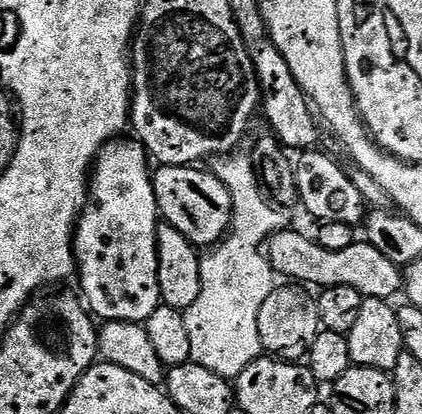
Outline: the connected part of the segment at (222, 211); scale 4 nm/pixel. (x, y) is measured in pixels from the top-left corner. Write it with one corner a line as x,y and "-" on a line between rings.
162,166
153,173
154,193
158,199
159,205
170,207
170,216
168,223
176,230
186,233
188,242
192,242
194,247
199,250
209,250
216,244
222,243
227,232
230,230
230,222
234,219
234,207
230,192
220,182
220,178
215,176
213,171
206,170
198,166

